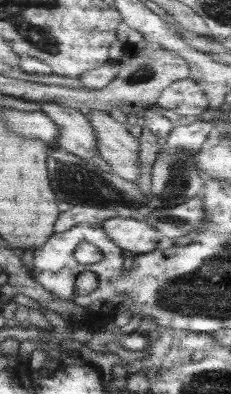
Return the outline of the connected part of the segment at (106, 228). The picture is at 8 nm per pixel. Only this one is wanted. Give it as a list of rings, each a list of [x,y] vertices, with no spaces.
[[[125,213],[102,221],[103,231],[121,250],[134,255],[151,253],[158,247],[157,230],[147,221],[125,217]]]

